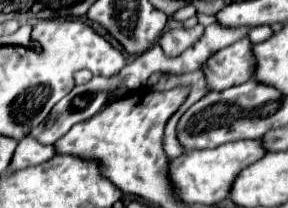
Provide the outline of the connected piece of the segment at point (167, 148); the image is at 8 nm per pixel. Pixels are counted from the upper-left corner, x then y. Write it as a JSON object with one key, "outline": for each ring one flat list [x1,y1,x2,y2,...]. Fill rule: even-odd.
{"outline":[[178,114,168,118,168,124,164,128,164,152,168,154,168,158,176,158,184,154,184,148,176,140,176,122,178,122]]}

